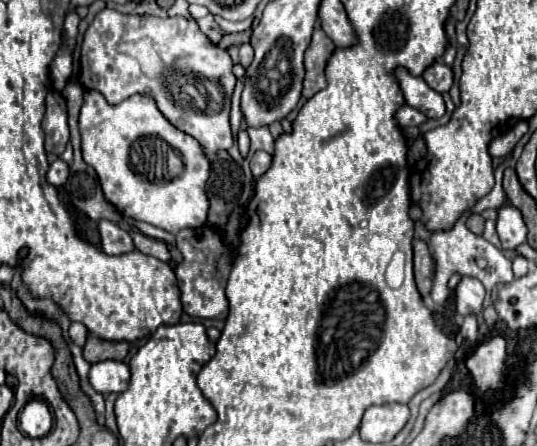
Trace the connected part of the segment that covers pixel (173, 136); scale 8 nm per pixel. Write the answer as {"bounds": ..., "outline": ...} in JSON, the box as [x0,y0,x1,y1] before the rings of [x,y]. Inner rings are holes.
{"bounds":[80,90,210,234],"outline":[[[84,90],[84,104],[80,110],[80,134],[84,162],[96,170],[104,196],[120,210],[120,214],[164,228],[172,234],[178,234],[184,228],[198,228],[206,224],[208,198],[204,194],[204,184],[210,176],[210,162],[202,154],[200,144],[192,136],[176,130],[160,114],[150,96],[134,94],[128,100],[112,106],[98,90]],[[140,136],[158,136],[174,150],[178,150],[184,162],[182,174],[170,180],[150,182],[134,172],[128,152],[132,142]]]}

